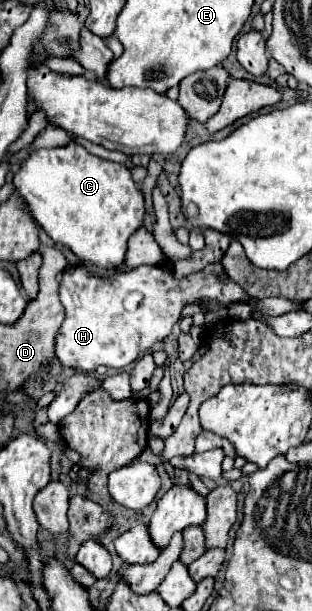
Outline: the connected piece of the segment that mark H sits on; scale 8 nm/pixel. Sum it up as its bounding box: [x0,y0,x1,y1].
[57,261,249,371]

